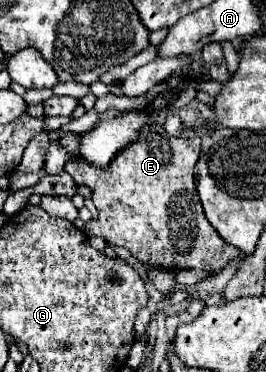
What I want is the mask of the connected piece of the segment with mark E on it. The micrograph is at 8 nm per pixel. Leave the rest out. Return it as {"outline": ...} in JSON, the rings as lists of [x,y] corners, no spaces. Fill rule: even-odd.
{"outline":[[[159,125],[143,127],[139,139],[121,151],[107,169],[97,169],[85,161],[67,163],[65,171],[93,191],[97,219],[85,225],[89,237],[103,237],[107,245],[125,247],[137,261],[147,267],[163,269],[205,269],[221,271],[239,259],[237,247],[225,243],[213,225],[205,219],[193,169],[199,161],[201,139],[193,129],[185,129],[181,137],[165,133]]]}

